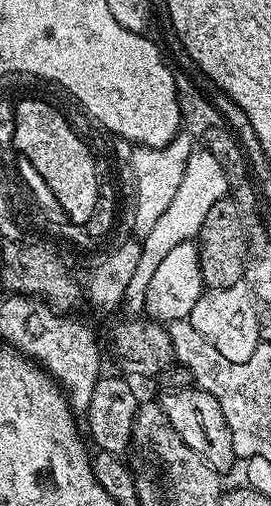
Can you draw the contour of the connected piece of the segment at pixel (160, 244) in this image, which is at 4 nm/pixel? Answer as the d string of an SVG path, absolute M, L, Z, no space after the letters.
M195 148L187 160L183 179L179 182L179 187L175 190L175 196L167 206L166 212L155 222L151 230L144 233L140 241L140 257L138 265L135 266L135 275L131 277L130 285L124 290L121 303L121 311L123 310L121 314L124 319L137 320L144 315L146 290L150 286L156 267L167 258L171 250L175 250L175 247L196 239L207 211L211 210L215 202L224 199L228 192L229 183L223 166L220 166L215 156L209 151L204 148Z

